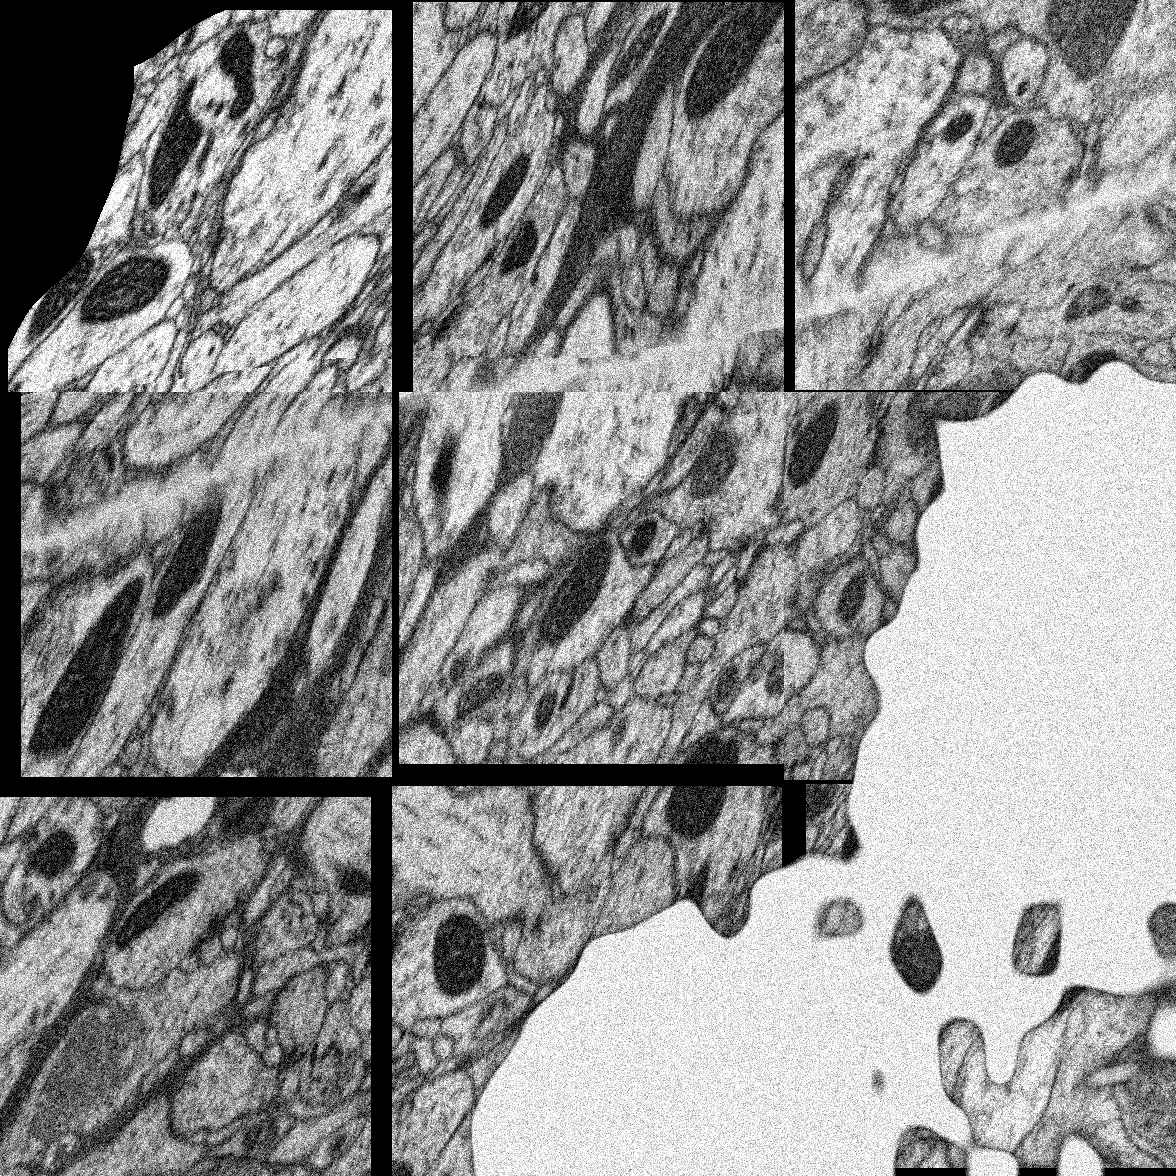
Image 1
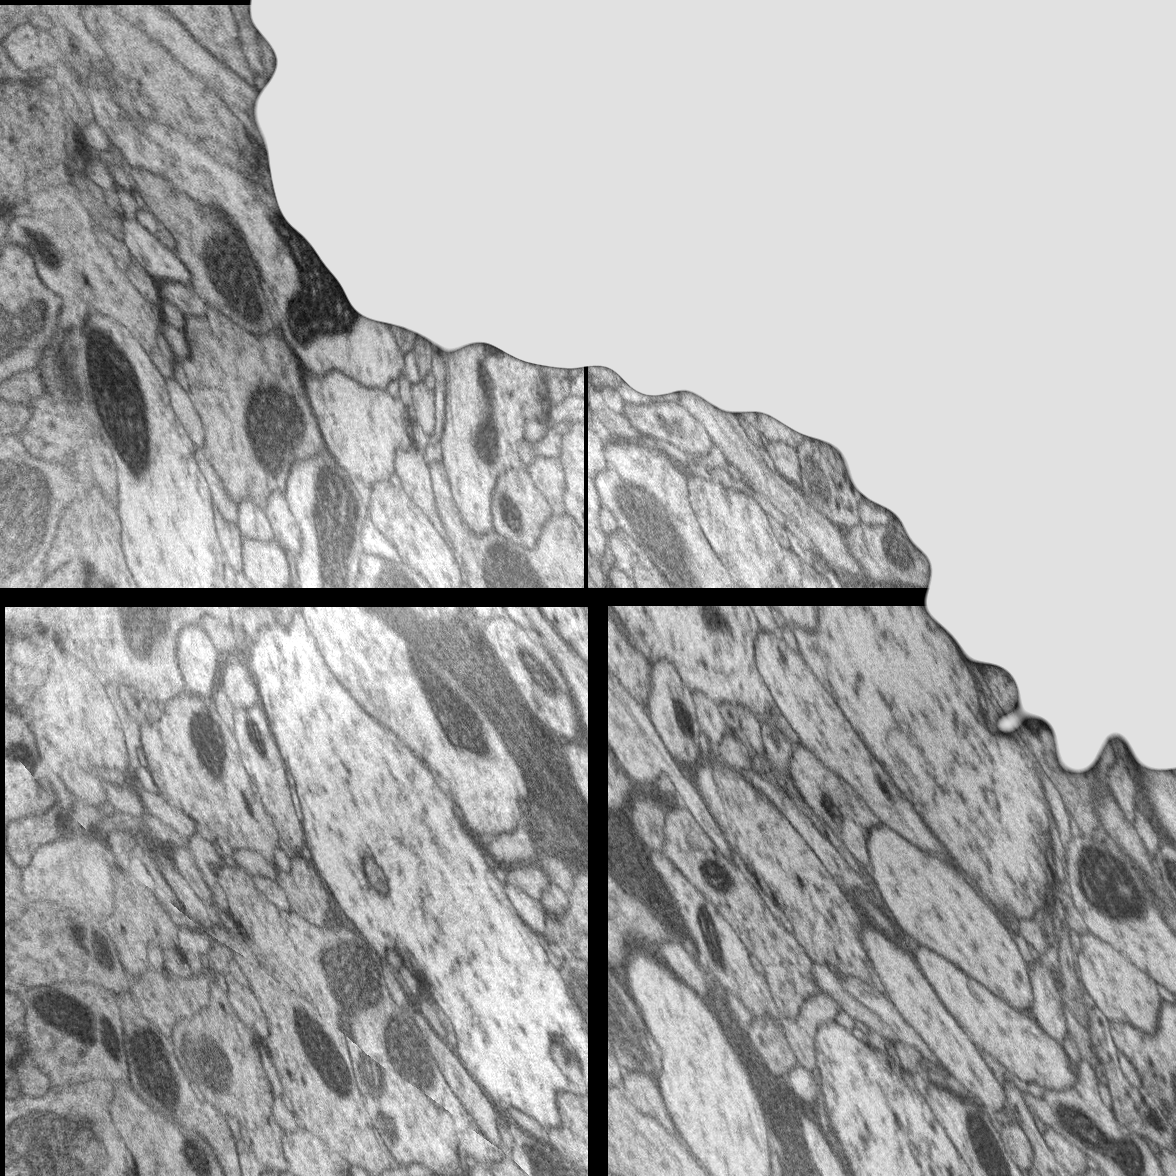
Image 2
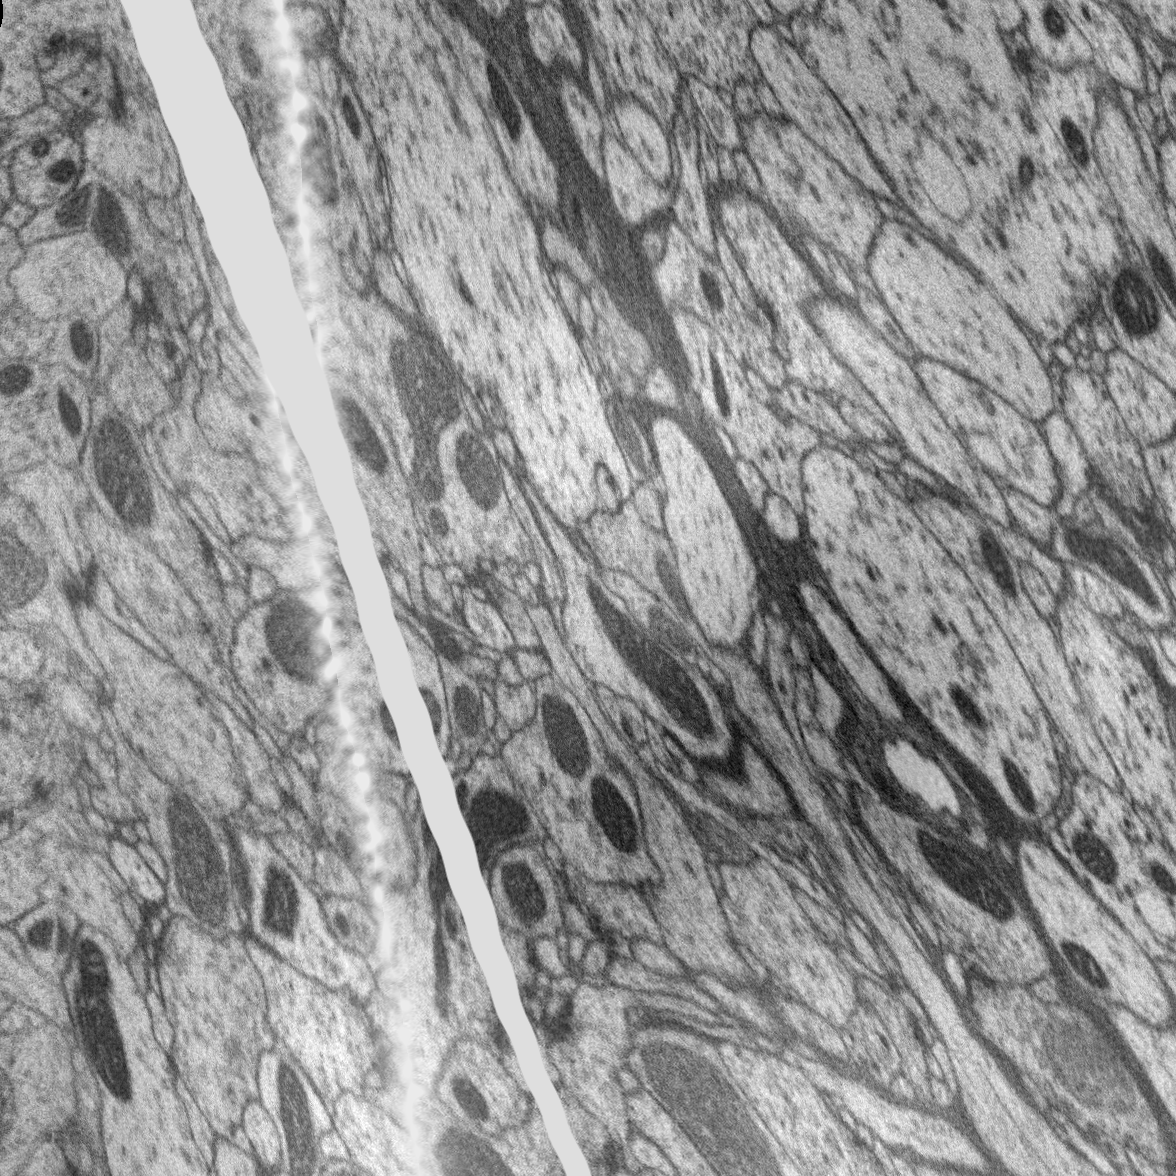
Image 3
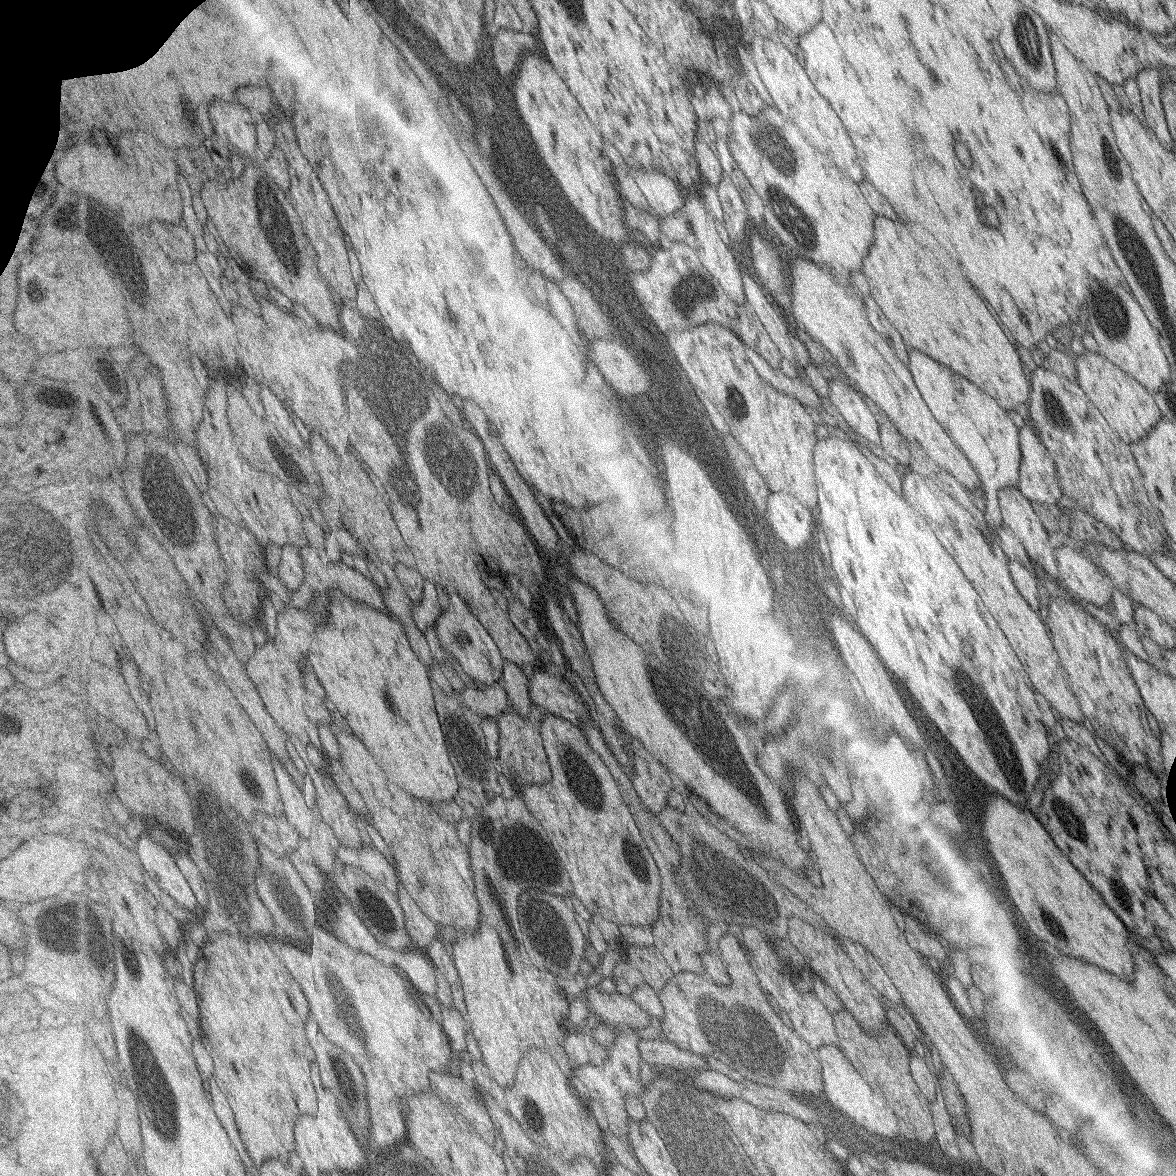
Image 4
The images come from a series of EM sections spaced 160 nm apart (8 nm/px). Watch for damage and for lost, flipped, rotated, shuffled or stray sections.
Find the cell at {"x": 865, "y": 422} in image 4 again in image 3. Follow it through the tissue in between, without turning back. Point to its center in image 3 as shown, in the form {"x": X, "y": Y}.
{"x": 871, "y": 432}

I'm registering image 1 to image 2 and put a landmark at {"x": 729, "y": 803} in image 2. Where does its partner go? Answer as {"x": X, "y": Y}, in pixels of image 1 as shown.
{"x": 514, "y": 187}

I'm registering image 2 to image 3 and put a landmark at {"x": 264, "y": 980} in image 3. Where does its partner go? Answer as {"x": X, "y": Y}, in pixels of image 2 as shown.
{"x": 307, "y": 384}

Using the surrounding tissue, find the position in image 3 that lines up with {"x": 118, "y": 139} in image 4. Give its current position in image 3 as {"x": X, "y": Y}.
{"x": 136, "y": 129}

